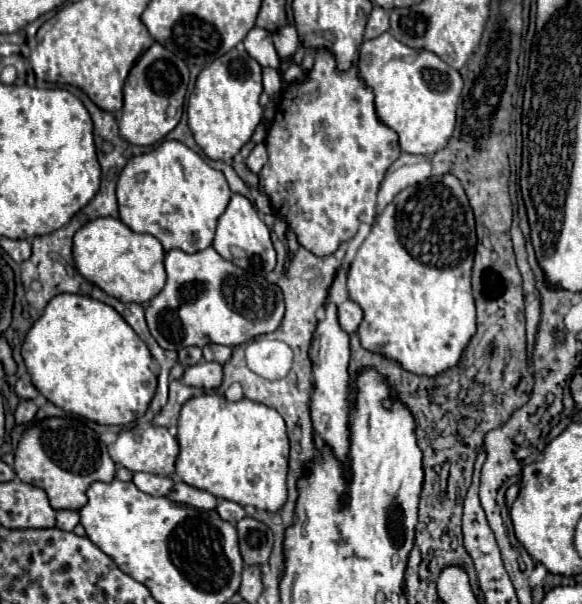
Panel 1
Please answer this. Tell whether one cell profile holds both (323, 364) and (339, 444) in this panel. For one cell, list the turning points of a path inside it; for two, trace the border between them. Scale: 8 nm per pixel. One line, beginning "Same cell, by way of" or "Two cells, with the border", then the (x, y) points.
Same cell, by way of (334, 404)

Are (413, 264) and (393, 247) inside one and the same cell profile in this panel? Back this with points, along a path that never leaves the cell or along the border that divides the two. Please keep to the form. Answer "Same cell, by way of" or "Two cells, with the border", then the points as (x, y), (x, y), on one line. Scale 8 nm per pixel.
Same cell, by way of (408, 270)

